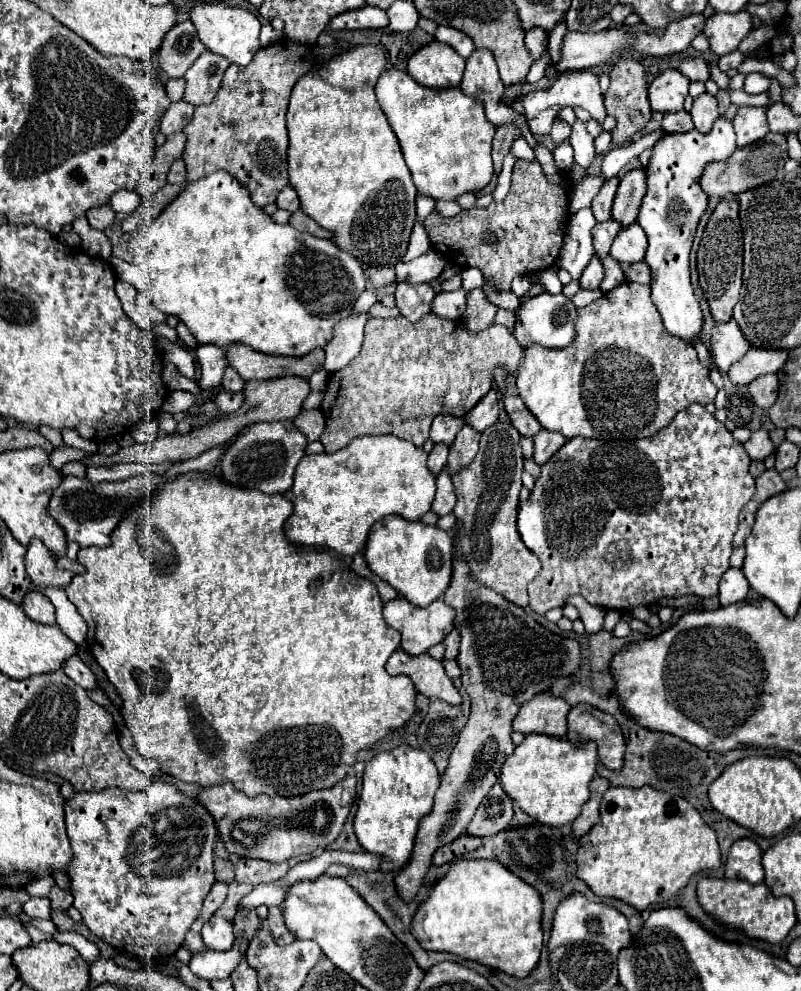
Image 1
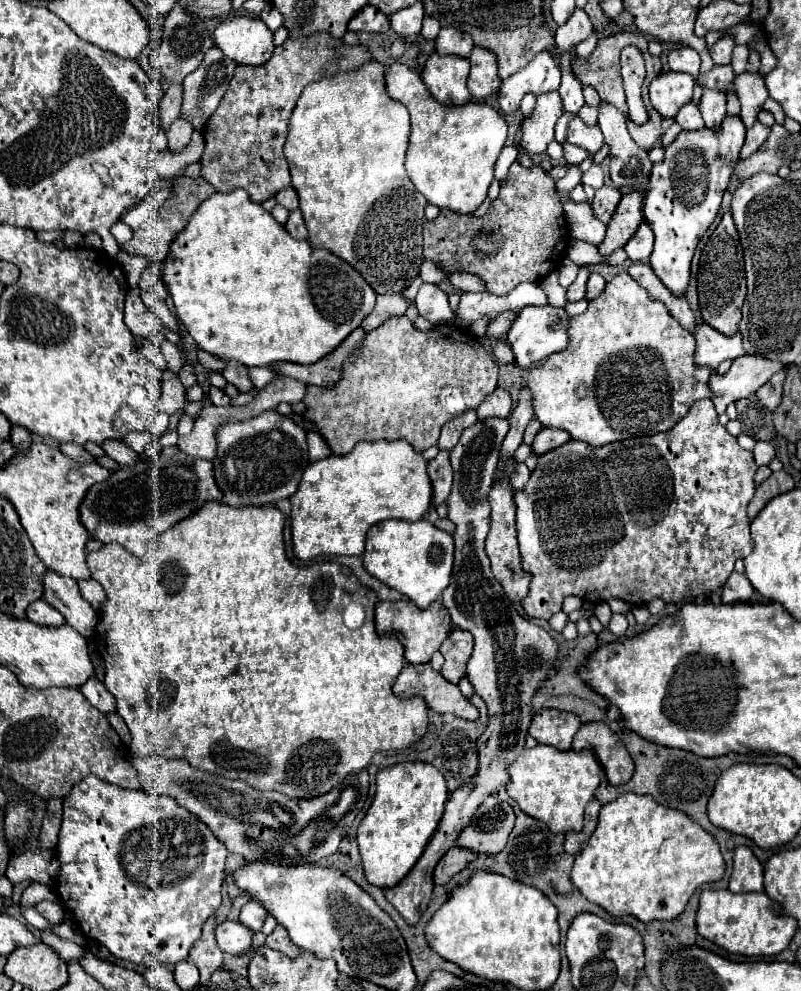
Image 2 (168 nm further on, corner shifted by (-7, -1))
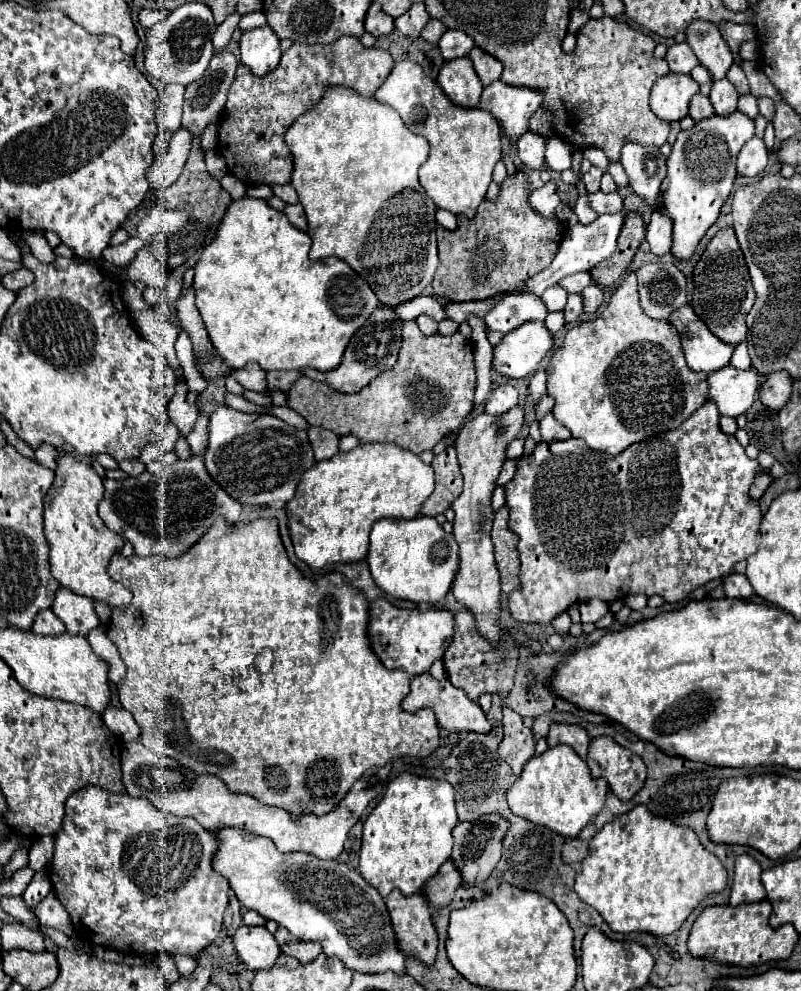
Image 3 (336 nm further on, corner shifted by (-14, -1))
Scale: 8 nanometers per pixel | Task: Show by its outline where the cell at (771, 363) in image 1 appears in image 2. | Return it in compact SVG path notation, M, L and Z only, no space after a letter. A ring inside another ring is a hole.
M745 354L733 360L729 372L713 372L709 378L709 388L713 392L713 404L717 412L723 414L731 402L755 394L773 374L783 368L785 366L781 362L771 362L761 356Z

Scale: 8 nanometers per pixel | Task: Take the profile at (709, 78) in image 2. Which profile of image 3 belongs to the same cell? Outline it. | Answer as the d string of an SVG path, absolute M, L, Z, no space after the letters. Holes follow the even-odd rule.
M700 64L700 66L696 66L692 72L690 72L690 76L698 82L698 84L712 84L714 82L714 78L712 78L712 74Z

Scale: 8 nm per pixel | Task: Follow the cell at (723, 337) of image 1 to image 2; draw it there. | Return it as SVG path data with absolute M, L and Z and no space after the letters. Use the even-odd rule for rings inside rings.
M699 322L693 330L693 336L697 340L695 348L695 364L697 366L707 366L715 370L723 360L735 360L745 354L741 336L725 336L711 326Z

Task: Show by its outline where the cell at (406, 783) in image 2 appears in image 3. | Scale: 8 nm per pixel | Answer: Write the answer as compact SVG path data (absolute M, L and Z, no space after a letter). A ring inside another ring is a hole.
M400 774L390 784L382 802L364 822L360 848L360 874L382 898L394 888L412 896L452 854L452 828L456 826L454 788L448 780Z

